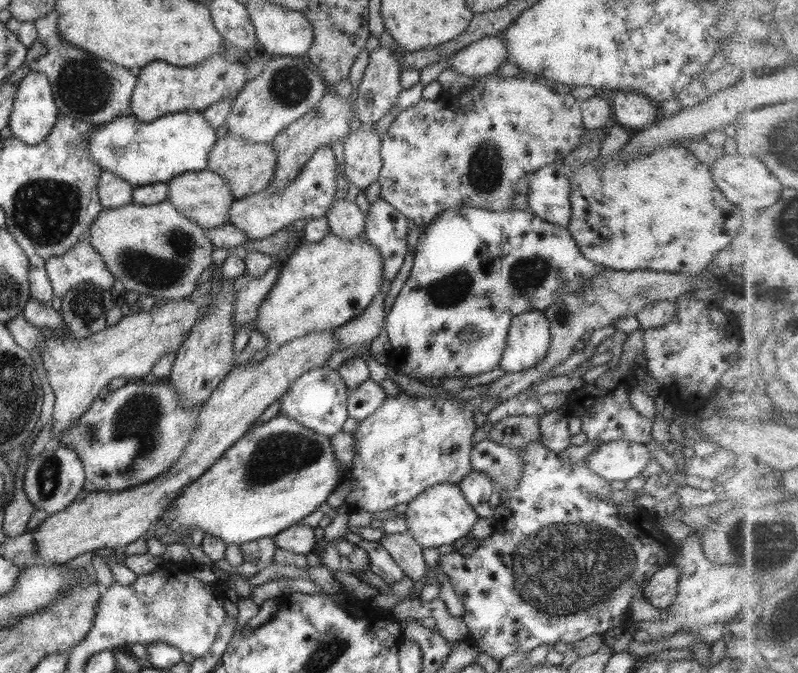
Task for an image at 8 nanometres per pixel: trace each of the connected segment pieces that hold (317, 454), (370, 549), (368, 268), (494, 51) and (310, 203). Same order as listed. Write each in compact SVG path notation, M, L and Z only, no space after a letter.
M277 414L268 422L254 424L200 479L184 488L180 498L170 504L168 513L145 538L180 534L182 529L202 529L204 535L220 538L226 544L241 545L268 536L274 538L292 525L302 524L304 518L319 510L338 484L345 480L346 474L338 471L338 462L328 436L306 428L288 415Z
M346 534L346 541L355 544L358 548L363 548L369 558L369 569L380 576L384 582L392 585L400 582L405 576L405 572L397 565L397 562L388 554L388 551L380 542L364 540L360 534Z
M329 234L320 242L302 241L283 258L279 277L258 307L254 330L261 332L275 347L311 332L324 332L342 326L357 317L379 293L383 278L383 257L363 235L354 240L341 240Z
M502 34L484 37L454 53L448 59L448 68L469 77L492 75L507 57L506 41Z
M320 146L301 168L294 180L290 180L278 193L268 188L256 194L234 200L227 212L227 222L245 232L249 240L262 240L297 220L324 217L339 195L336 182L336 159L329 146Z

